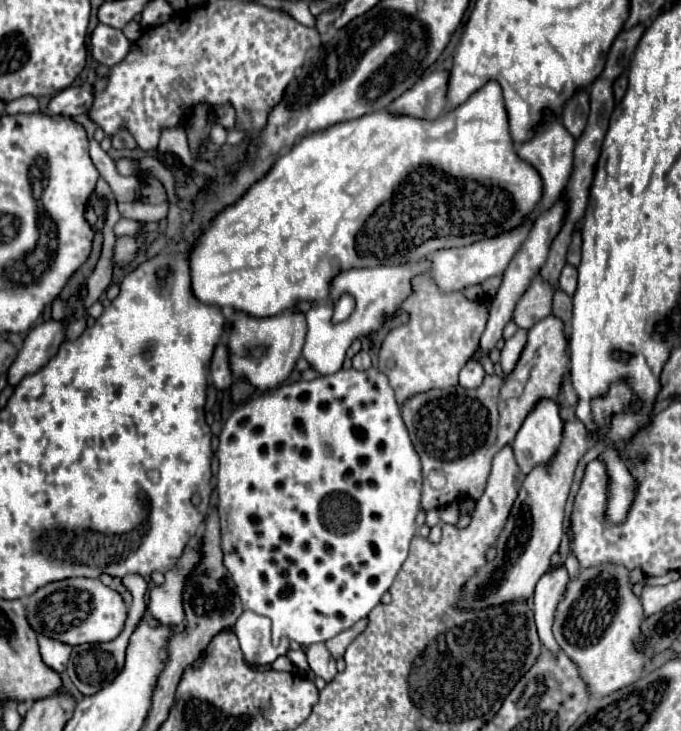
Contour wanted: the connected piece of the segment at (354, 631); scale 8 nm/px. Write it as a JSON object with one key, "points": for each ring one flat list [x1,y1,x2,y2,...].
{"points":[[361,618,355,626,351,626,351,628,347,628,345,632,341,632,341,634,337,634,335,638,331,638,331,640,327,640,327,648,331,650,331,654,335,656,335,658,341,658,343,654,345,654,345,648,363,632,367,628,367,618]]}

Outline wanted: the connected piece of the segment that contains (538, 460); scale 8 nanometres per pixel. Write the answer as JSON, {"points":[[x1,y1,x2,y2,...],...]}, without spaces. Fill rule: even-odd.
{"points":[[555,400,539,402,525,418,513,442,513,452,523,474,529,474,537,466,547,466,553,460,561,442,561,432,563,422]]}

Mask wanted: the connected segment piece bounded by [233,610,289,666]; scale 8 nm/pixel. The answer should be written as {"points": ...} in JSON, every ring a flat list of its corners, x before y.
{"points":[[245,610,233,626,243,656,251,666,271,664,277,656,289,652,289,638,281,638,279,646,271,644,271,620]]}

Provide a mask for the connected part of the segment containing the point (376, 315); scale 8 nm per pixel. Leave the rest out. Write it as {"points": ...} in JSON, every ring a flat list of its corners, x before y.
{"points":[[429,260,403,264,403,266,375,266,375,268,353,268,347,272,341,272,333,284,331,284,331,298,339,298,341,294,351,294,357,302,355,312,345,320,343,324,331,324,333,306,315,306,311,308,307,316,307,338,303,348,303,358,321,374,333,374,341,368,345,360,345,352,351,346,351,342,359,336,367,336,381,328,383,322,387,322,397,306,405,300,405,296,411,292,411,278,415,274,423,274,431,268]]}

